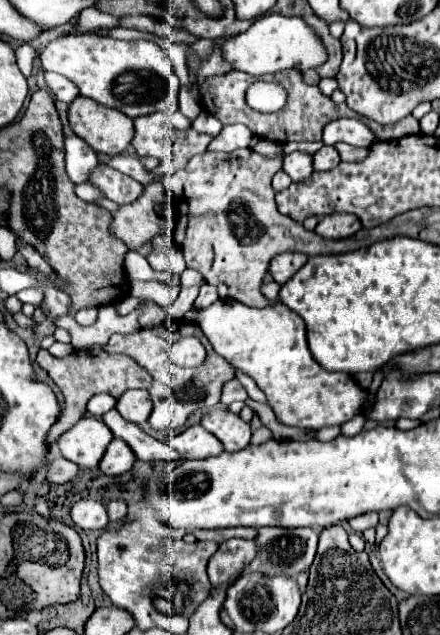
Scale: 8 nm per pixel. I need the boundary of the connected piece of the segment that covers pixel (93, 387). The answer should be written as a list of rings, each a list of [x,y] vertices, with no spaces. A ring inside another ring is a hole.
[[[94,346],[94,348],[84,348],[84,350],[74,350],[66,358],[56,358],[48,350],[38,352],[38,364],[50,374],[50,378],[60,386],[66,406],[62,410],[62,416],[50,430],[50,444],[58,440],[60,434],[64,434],[70,426],[74,426],[84,414],[86,414],[86,404],[94,394],[110,394],[114,398],[120,398],[126,390],[130,388],[150,388],[150,374],[130,356],[124,354],[108,354],[104,348]]]

